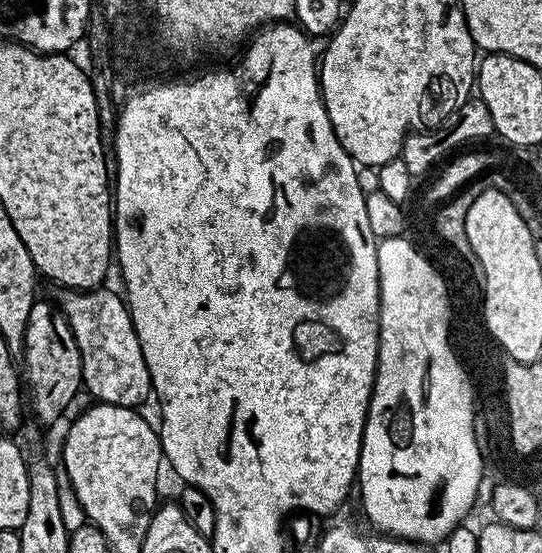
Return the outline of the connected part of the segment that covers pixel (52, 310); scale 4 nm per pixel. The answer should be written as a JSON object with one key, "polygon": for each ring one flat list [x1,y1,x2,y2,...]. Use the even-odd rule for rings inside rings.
{"polygon":[[38,298,28,315,26,333,23,338,24,359,26,358,26,372,24,368,24,380,30,383,30,394,28,390,28,404,34,407,33,419,39,425,54,424,70,408,70,403,78,396,78,391,83,391,82,383,82,359,80,358,80,346,76,346,76,338,72,334,72,326,68,318,63,314,57,303,49,304,43,298]]}

